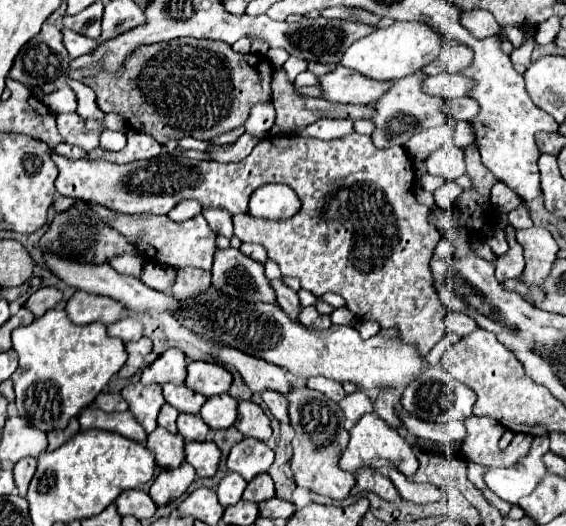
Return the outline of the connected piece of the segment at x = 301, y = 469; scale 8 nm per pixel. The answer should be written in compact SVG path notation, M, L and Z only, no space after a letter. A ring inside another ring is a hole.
M294 387L292 393L286 395L290 403L290 421L296 431L292 439L294 455L292 455L292 471L294 481L298 487L304 487L308 491L326 495L334 501L342 501L348 497L350 489L356 483L356 477L352 473L346 473L338 467L338 459L348 443L348 431L344 429L344 413L332 399L324 397L320 391L312 389L298 389Z

